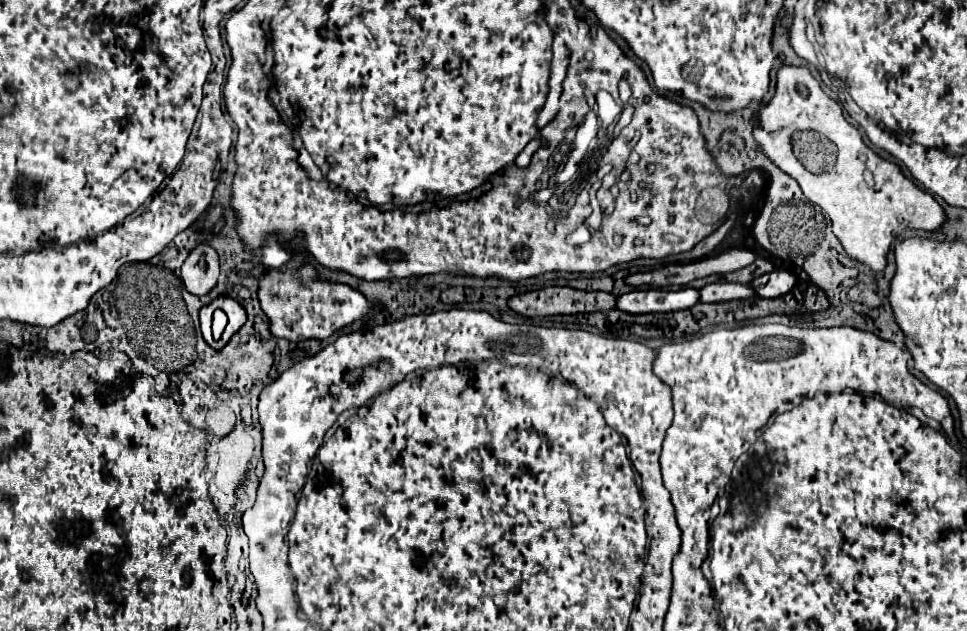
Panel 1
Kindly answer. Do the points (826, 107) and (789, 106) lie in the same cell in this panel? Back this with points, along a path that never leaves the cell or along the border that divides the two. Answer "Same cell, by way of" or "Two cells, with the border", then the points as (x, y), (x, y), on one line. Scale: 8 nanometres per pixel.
Same cell, by way of (822, 102)

